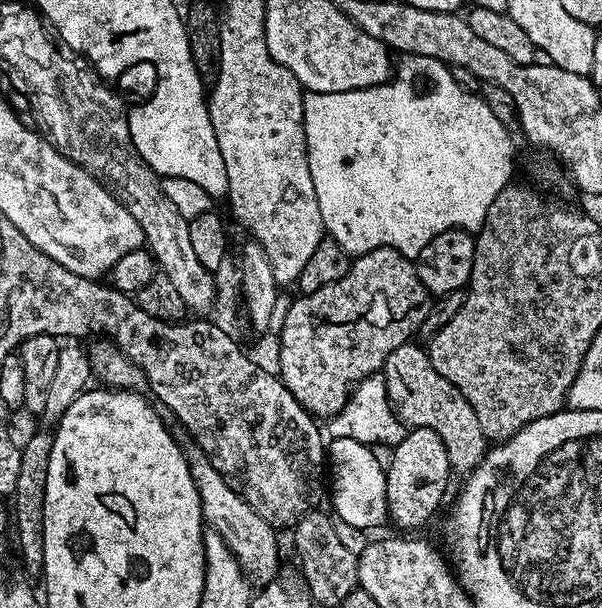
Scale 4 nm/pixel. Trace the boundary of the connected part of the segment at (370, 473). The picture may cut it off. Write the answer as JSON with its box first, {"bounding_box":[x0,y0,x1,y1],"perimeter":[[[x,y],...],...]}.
{"bounding_box":[328,437,387,531],"perimeter":[[[352,437],[331,438],[328,443],[328,475],[334,478],[334,488],[330,491],[330,499],[334,502],[333,514],[341,522],[361,531],[387,522],[386,472],[380,461],[376,461],[373,446]]]}

